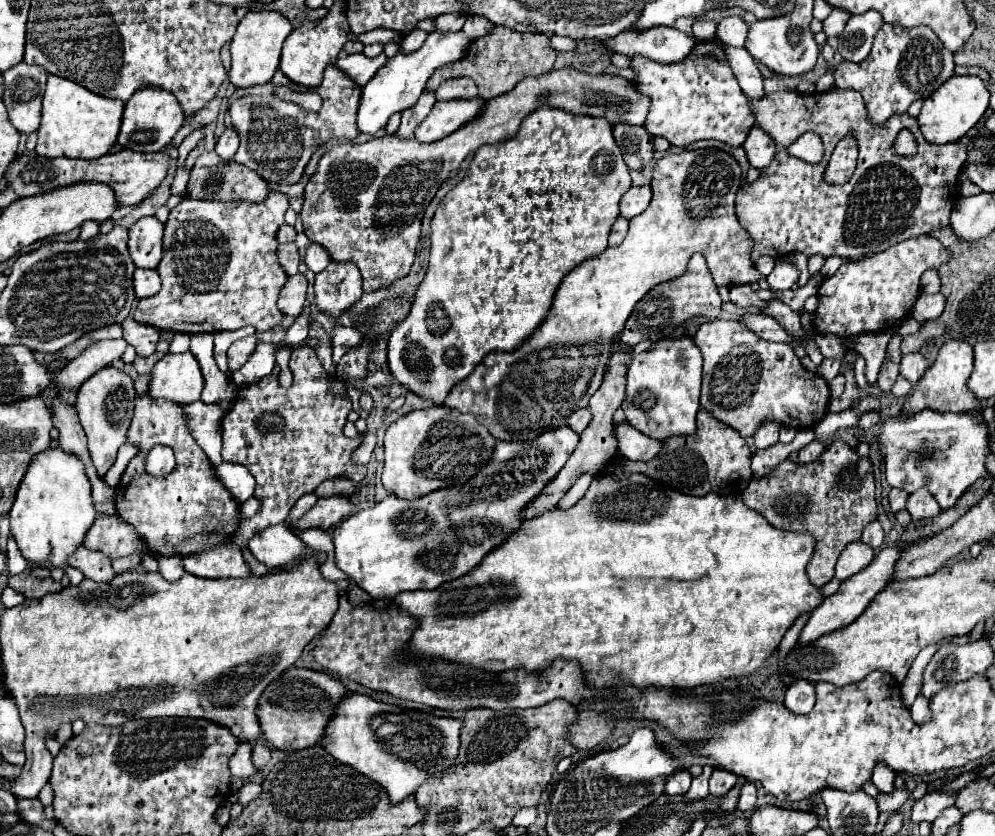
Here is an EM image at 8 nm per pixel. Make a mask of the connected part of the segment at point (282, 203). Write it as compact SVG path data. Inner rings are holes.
M271 190L263 202L247 200L199 200L181 198L181 202L171 210L165 224L163 258L157 266L161 276L161 290L155 296L141 298L133 318L141 324L151 324L159 330L169 332L221 332L237 330L241 326L255 326L257 332L273 330L281 324L283 312L277 308L277 296L287 282L287 274L277 258L277 230L285 222L285 210L289 198L281 192Z

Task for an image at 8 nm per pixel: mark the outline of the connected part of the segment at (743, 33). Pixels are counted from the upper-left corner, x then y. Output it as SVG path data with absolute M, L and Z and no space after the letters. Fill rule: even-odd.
M741 16L723 18L717 26L717 38L729 46L743 48L745 40L747 40L747 30L749 30L749 26L745 24L745 20Z

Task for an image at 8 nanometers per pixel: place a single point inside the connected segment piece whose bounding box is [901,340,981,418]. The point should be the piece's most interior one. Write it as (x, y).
(942, 387)

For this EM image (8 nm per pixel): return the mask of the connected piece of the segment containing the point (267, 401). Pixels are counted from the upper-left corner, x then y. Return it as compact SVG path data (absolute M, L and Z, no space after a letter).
M307 344L293 350L289 370L293 374L289 388L279 384L279 366L261 382L237 388L237 398L221 422L223 460L251 470L257 482L255 498L261 500L261 512L245 520L235 536L237 546L247 546L261 530L285 522L293 504L313 492L323 480L341 474L357 482L365 478L365 468L351 464L351 452L361 444L361 438L353 440L343 434L347 414L351 412L349 396L337 398L327 392L329 374Z

